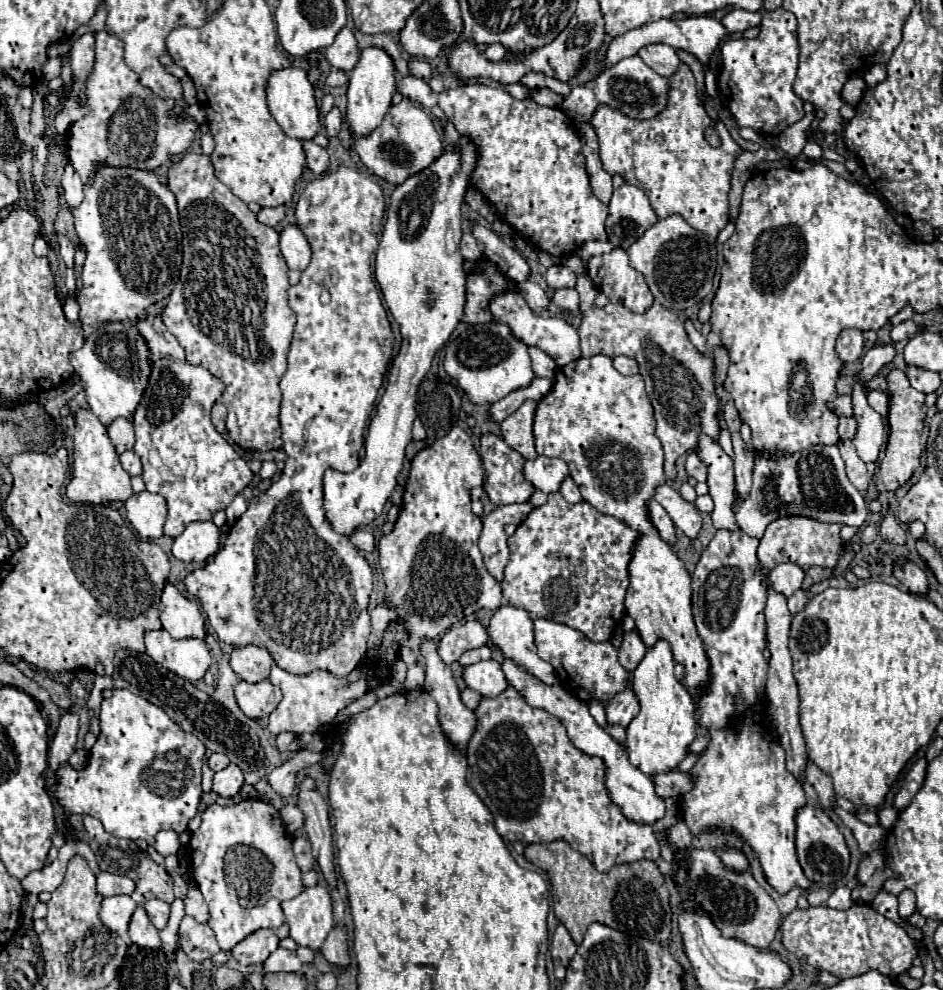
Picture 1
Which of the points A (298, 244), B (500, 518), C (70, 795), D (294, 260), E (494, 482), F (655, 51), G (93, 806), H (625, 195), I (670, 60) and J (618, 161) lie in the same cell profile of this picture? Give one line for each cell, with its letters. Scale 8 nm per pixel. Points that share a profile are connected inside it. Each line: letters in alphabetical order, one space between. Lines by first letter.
A D
B
C G
E
F I
H
J

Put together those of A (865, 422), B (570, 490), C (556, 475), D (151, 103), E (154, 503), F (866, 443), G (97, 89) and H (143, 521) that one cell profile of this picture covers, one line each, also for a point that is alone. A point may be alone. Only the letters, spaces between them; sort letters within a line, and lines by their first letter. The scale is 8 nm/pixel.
A F
B
C
D G
E H

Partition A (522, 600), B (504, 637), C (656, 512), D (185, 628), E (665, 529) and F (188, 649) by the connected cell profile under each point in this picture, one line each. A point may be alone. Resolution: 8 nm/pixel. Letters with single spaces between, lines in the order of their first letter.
A
B
C E
D
F

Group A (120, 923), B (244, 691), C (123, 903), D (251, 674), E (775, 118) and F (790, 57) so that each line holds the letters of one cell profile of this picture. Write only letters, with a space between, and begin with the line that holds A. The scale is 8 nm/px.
A C
B
D
E F

